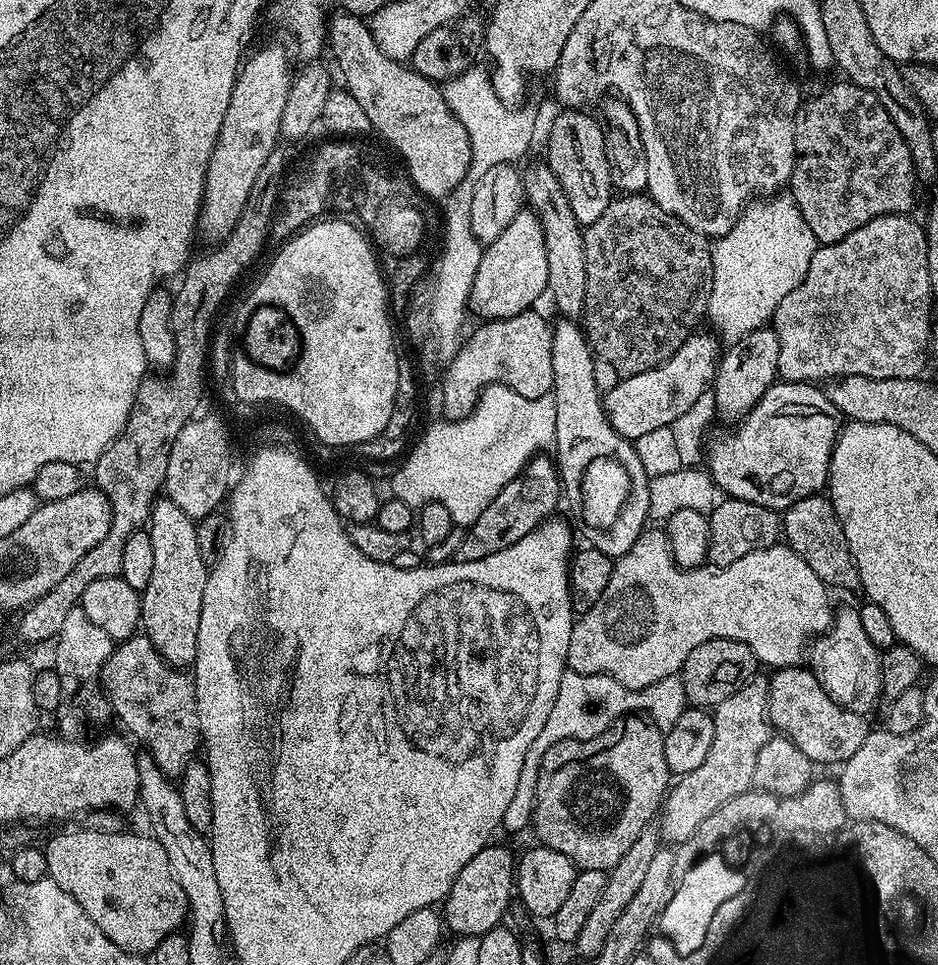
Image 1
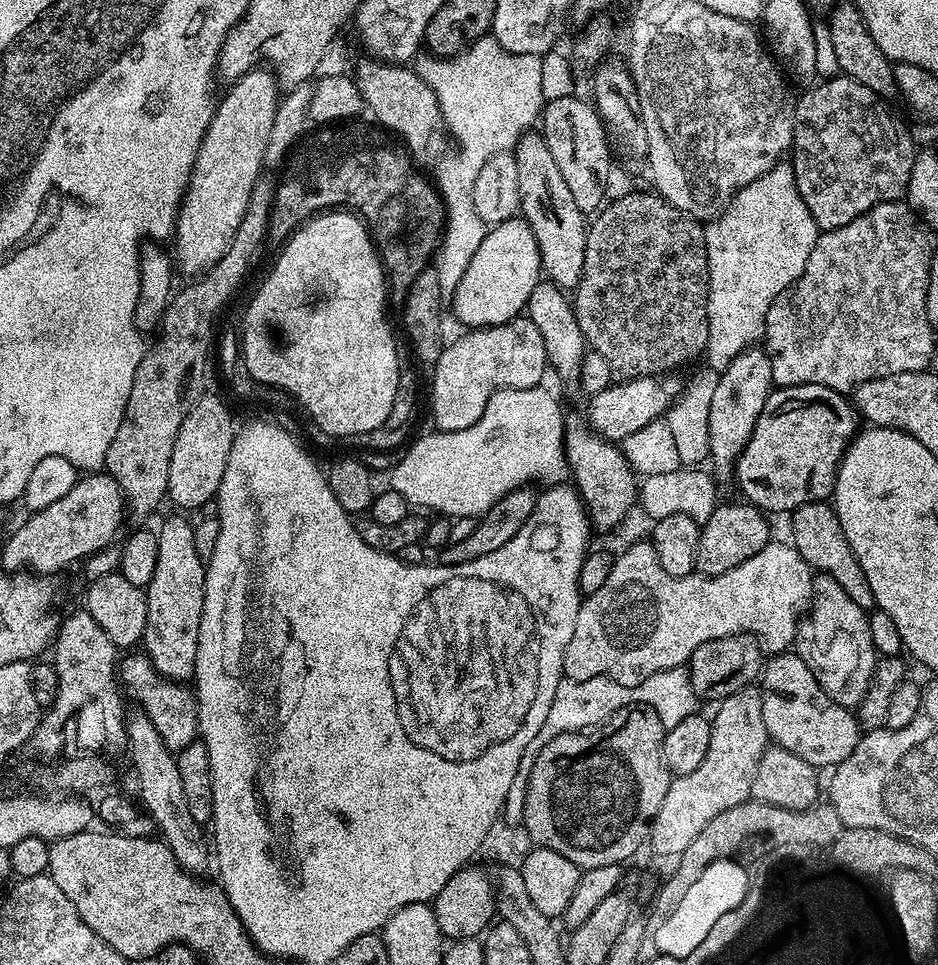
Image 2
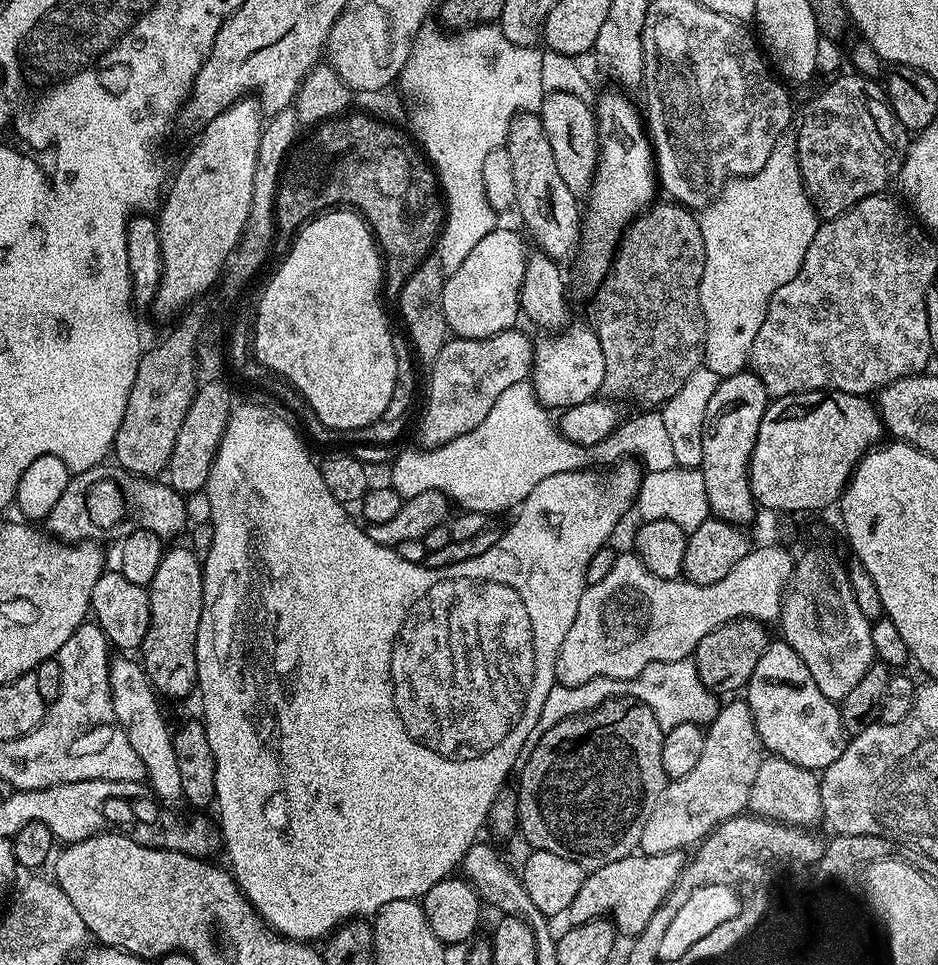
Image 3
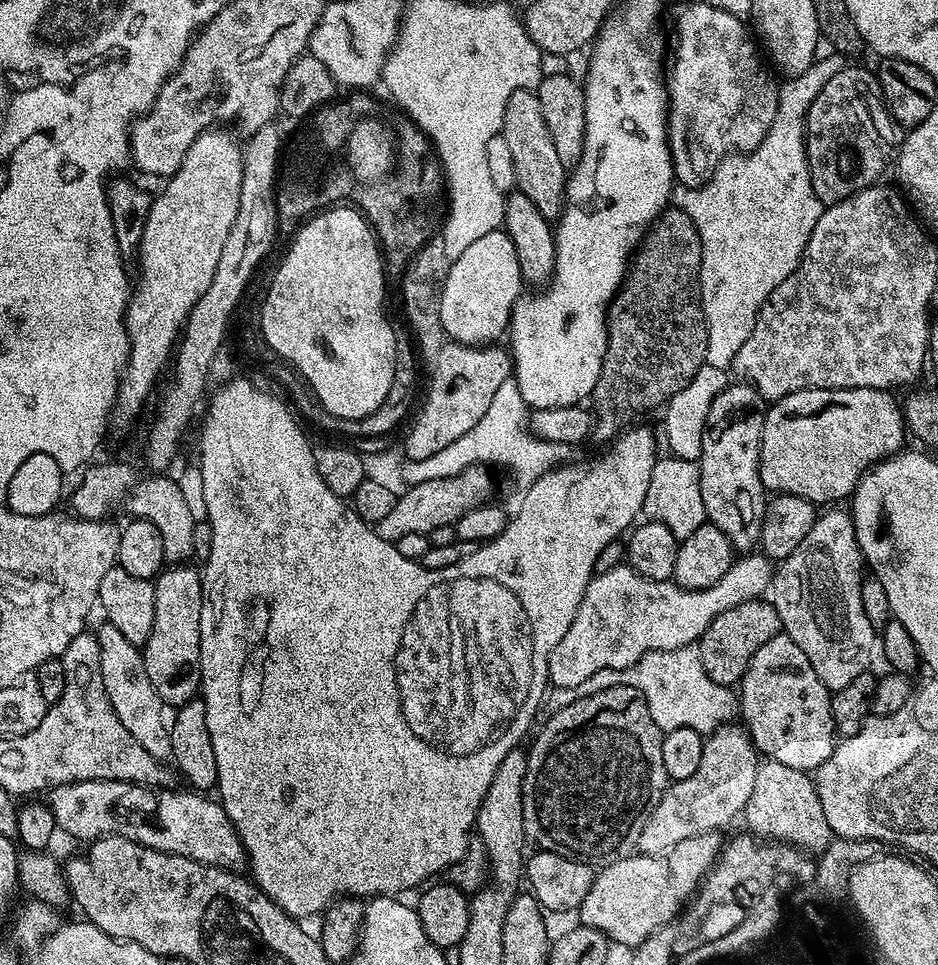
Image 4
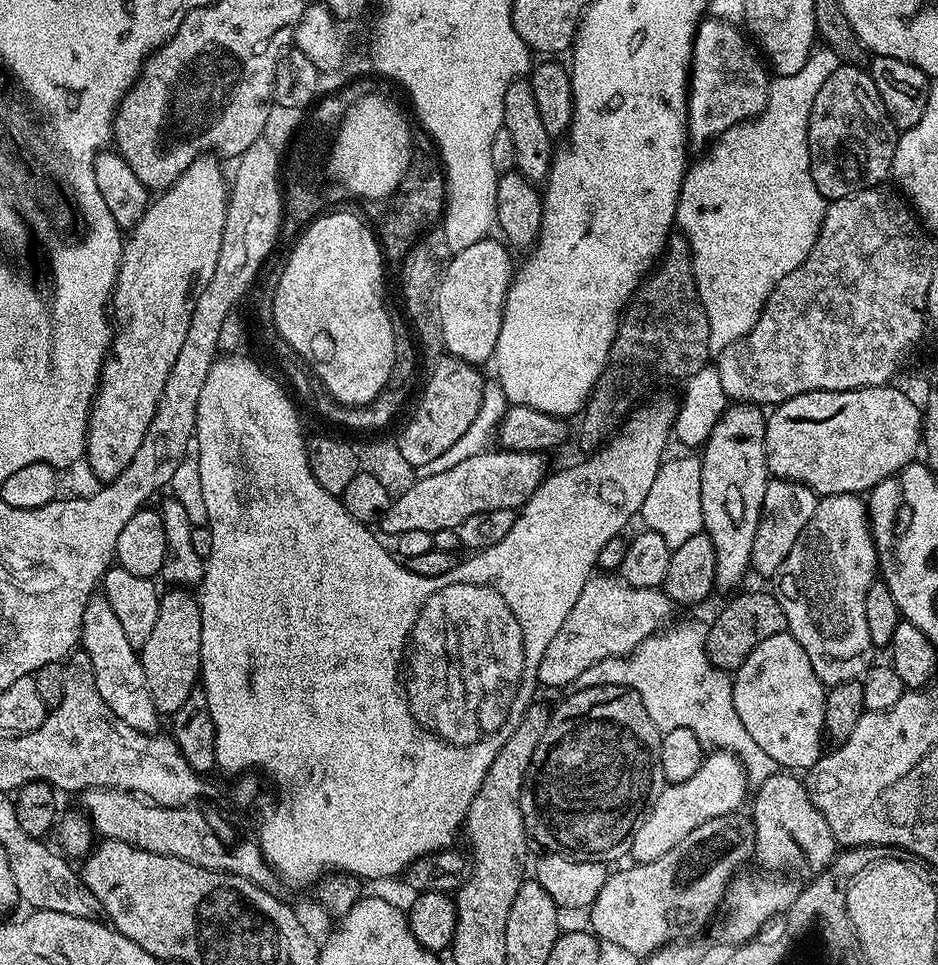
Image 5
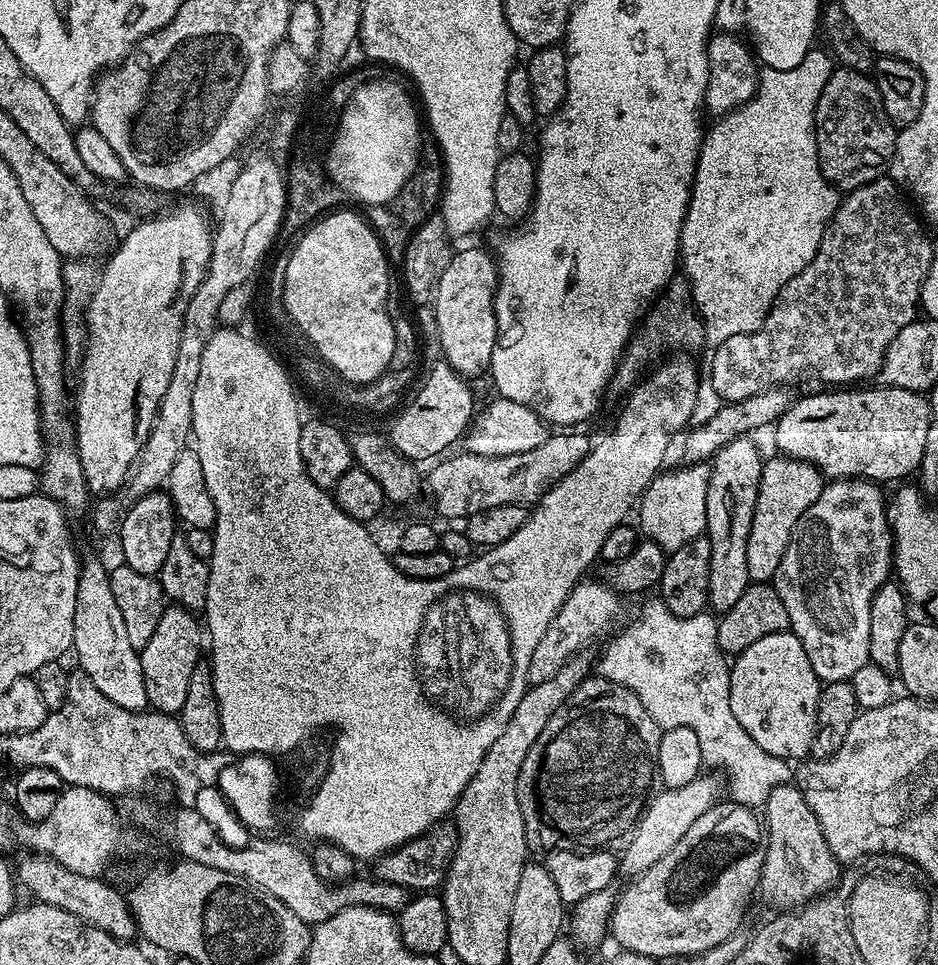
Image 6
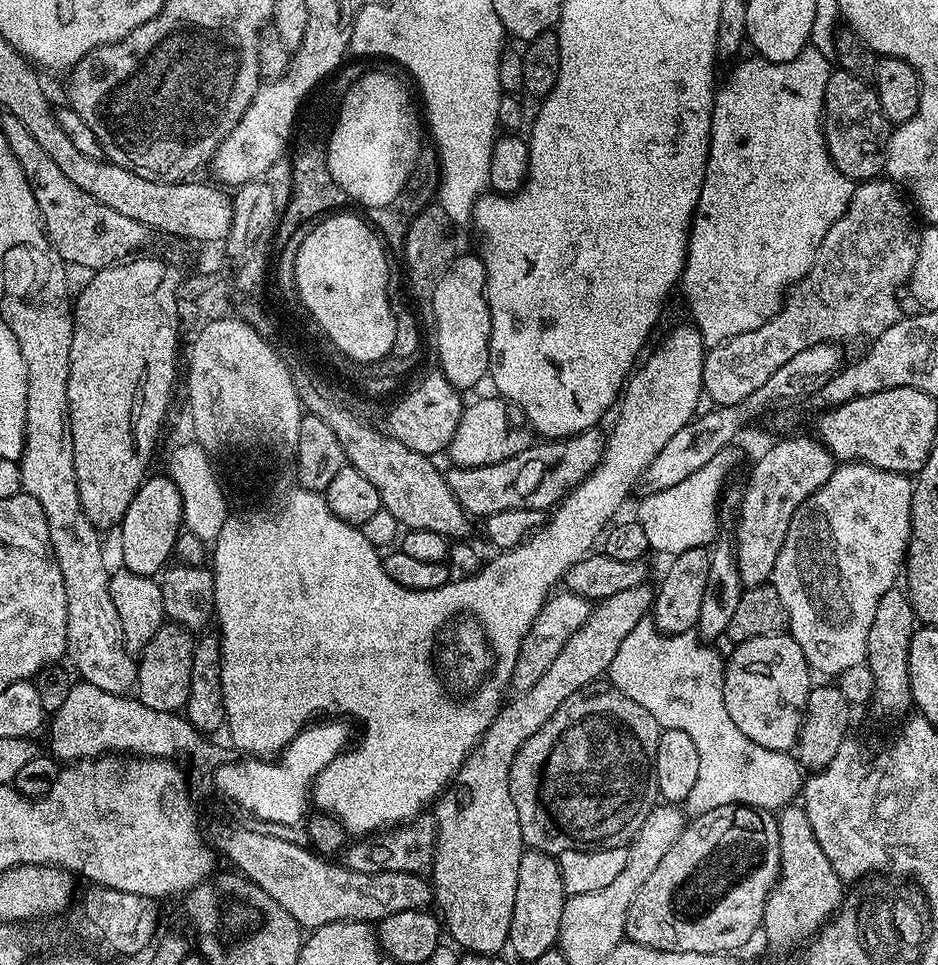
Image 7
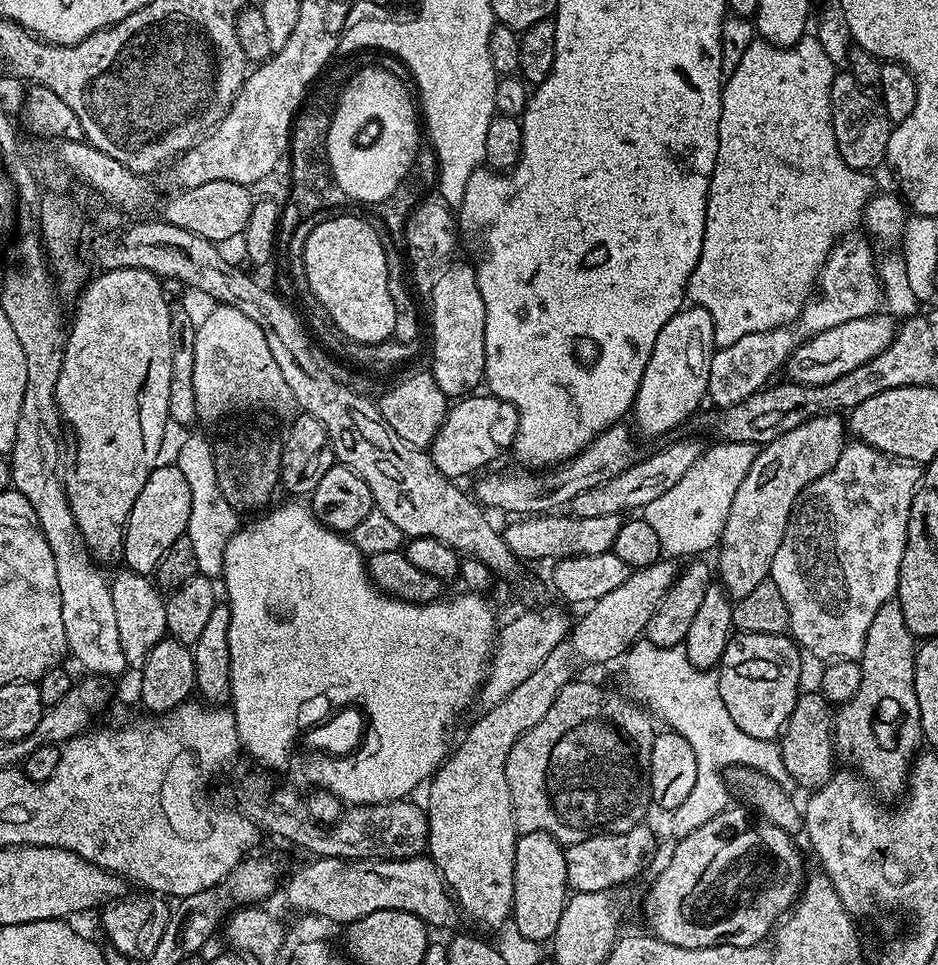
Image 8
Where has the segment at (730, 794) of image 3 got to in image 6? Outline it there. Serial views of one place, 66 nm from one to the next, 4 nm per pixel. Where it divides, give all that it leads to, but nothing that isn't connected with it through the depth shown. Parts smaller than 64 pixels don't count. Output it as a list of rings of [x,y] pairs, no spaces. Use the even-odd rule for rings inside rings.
[[[707,774],[696,776],[694,782],[686,782],[686,786],[657,791],[649,799],[644,815],[627,837],[628,849],[625,850],[624,857],[619,857],[619,871],[623,875],[625,872],[625,877],[635,878],[650,870],[650,866],[654,866],[658,858],[663,858],[670,854],[670,850],[674,850],[674,842],[678,842],[678,838],[682,838],[682,834],[686,834],[686,830],[690,830],[690,826],[694,826],[694,822],[702,818],[702,814],[706,814],[706,810],[710,810],[717,800],[716,784]]]

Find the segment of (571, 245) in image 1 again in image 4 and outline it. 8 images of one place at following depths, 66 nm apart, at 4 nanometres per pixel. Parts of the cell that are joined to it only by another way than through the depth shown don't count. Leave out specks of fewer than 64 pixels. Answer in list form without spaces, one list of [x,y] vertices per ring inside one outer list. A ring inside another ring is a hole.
[[[519,88],[514,90],[514,94],[510,94],[506,102],[502,134],[514,161],[516,188],[522,194],[526,194],[526,198],[530,198],[534,206],[538,206],[540,216],[548,222],[555,221],[564,209],[566,166],[558,158],[554,142],[550,142],[550,130],[546,127],[546,118],[542,118],[542,102],[538,102],[533,89]]]

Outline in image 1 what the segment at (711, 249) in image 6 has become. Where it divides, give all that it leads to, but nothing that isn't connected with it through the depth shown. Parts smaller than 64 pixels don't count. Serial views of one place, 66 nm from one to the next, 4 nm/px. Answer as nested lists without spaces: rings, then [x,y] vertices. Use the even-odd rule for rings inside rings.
[[[772,194],[751,201],[736,219],[733,228],[711,245],[712,293],[706,313],[707,323],[712,323],[711,331],[725,345],[730,345],[741,340],[750,330],[765,327],[771,321],[774,310],[778,310],[778,302],[782,302],[782,298],[786,298],[786,294],[790,294],[790,290],[806,278],[810,258],[814,258],[817,247],[814,234],[810,226],[806,226],[806,218],[802,218],[791,195]]]

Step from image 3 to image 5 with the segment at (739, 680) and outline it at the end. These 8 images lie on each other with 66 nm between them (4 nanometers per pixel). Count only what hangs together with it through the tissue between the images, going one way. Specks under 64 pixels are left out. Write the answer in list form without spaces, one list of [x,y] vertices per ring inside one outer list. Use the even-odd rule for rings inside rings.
[[[771,591],[744,592],[736,596],[713,620],[708,624],[708,637],[704,645],[706,654],[715,668],[729,674],[735,673],[742,662],[766,638],[774,638],[774,634],[785,631],[788,627],[786,614],[782,614],[782,606],[778,598]]]

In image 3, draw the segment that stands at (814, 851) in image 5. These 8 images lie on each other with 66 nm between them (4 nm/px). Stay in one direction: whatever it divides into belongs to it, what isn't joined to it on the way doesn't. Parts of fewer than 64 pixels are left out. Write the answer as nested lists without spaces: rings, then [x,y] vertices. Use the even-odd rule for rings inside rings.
[[[765,755],[762,766],[758,766],[758,775],[754,777],[754,786],[750,786],[747,811],[785,826],[811,829],[811,824],[821,823],[824,814],[820,777],[813,769],[796,766],[786,758]]]

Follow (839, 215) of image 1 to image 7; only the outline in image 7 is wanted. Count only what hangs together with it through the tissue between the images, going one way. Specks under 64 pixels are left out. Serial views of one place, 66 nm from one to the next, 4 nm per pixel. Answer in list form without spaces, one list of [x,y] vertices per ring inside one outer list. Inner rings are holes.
[[[848,70],[833,71],[824,95],[824,141],[834,166],[854,182],[875,180],[885,171],[890,125],[882,114],[875,87]]]

